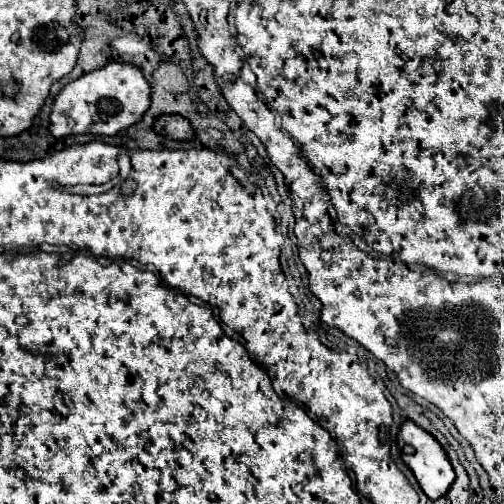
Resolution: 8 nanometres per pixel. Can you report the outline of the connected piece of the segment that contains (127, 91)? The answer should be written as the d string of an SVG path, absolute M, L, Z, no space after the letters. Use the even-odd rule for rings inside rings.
M112 62L100 70L88 72L78 80L66 84L54 98L50 114L50 134L64 138L70 134L96 134L114 136L120 130L136 124L150 106L150 84L140 68L132 64Z

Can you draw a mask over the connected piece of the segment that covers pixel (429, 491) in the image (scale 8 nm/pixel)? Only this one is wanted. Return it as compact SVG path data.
M410 420L402 424L398 440L402 446L414 448L412 454L402 454L402 460L414 472L424 494L430 500L438 500L454 482L454 468L446 452L434 436Z

